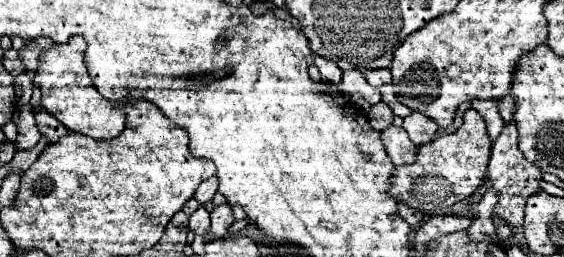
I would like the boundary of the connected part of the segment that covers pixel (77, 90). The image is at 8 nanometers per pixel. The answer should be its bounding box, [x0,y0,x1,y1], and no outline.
[32,35,126,139]

